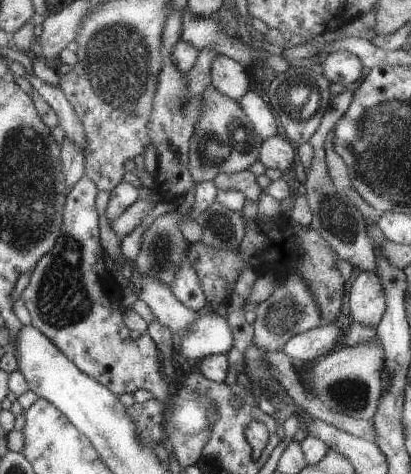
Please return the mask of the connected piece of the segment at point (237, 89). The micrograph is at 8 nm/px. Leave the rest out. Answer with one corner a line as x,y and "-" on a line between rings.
219,54
211,65
212,87
221,95
235,101
249,92
251,78
247,69
237,61

